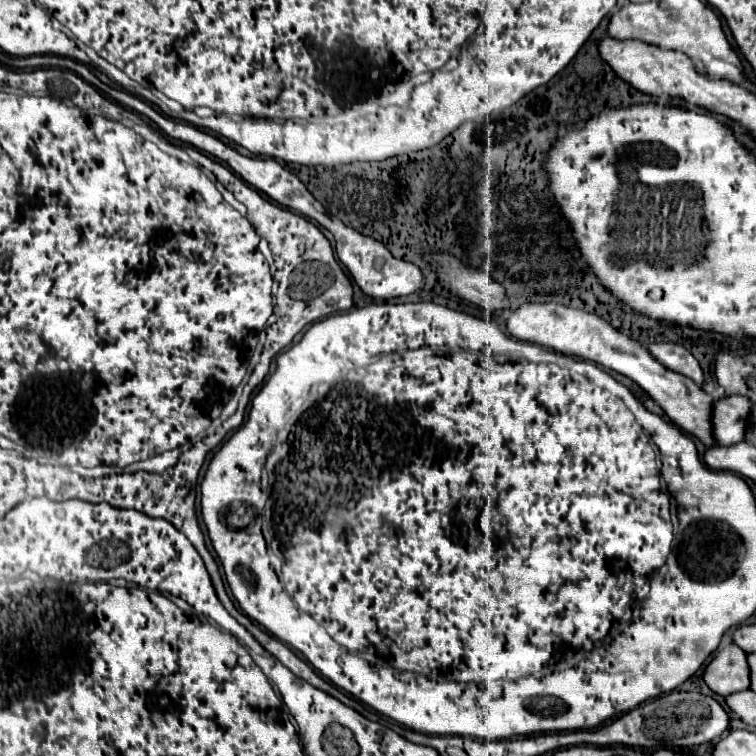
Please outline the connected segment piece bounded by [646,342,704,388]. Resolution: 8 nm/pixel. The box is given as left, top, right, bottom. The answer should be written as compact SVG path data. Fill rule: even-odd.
M662 342L662 344L648 344L646 350L660 364L664 364L668 370L678 372L678 374L694 380L700 388L704 386L704 376L702 376L700 364L698 364L698 360L684 346L672 344L672 342Z

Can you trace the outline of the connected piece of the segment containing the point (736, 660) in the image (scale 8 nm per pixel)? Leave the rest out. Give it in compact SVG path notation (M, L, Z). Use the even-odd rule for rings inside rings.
M736 644L726 646L706 666L704 680L712 692L722 694L722 696L748 690L750 688L750 666L746 660L746 652Z

